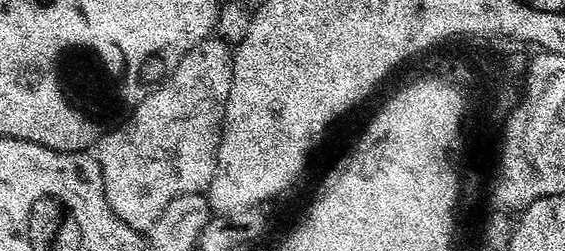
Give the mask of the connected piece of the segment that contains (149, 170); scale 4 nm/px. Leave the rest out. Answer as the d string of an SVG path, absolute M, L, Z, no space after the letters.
M223 38L203 39L178 61L163 83L153 87L145 99L132 108L119 126L100 136L94 158L100 164L104 196L112 212L134 230L147 232L170 201L183 195L207 192L214 177L220 129L224 126L224 110L230 97L233 54L233 48Z

